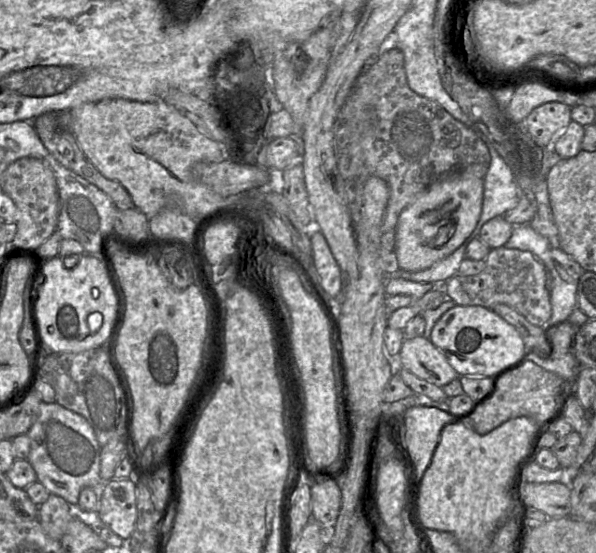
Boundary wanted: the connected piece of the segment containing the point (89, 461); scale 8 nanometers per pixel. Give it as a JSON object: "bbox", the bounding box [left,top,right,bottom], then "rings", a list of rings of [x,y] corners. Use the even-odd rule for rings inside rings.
{"bbox":[26,401,105,509],"rings":[[[42,401],[39,407],[39,416],[26,434],[31,442],[31,450],[27,461],[32,465],[37,481],[50,494],[62,497],[76,509],[81,490],[85,487],[91,487],[97,493],[100,507],[101,492],[105,483],[100,477],[101,446],[97,441],[93,428],[82,415],[61,406],[57,402],[45,403]]]}

